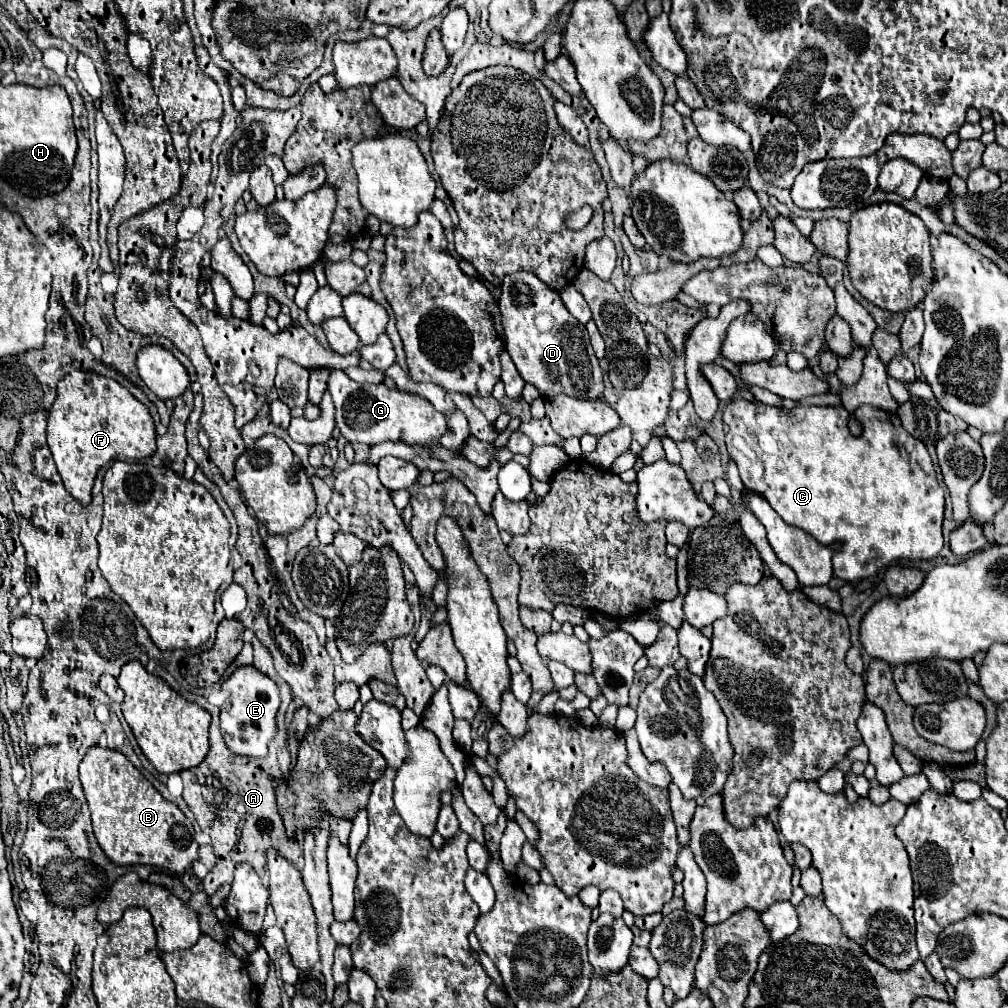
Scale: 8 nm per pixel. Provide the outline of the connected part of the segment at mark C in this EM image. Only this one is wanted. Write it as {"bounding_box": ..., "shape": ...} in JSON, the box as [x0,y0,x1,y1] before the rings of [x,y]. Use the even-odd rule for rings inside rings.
{"bounding_box":[724,399,944,581],"shape":[[[734,399],[732,403],[726,405],[724,409],[724,423],[730,427],[730,431],[726,433],[726,447],[728,447],[728,455],[730,459],[736,463],[738,471],[740,471],[740,479],[744,483],[746,489],[762,493],[768,503],[772,505],[772,509],[788,523],[794,527],[804,529],[806,533],[810,533],[818,543],[828,545],[832,541],[842,541],[842,549],[836,551],[836,555],[832,557],[832,565],[834,565],[834,575],[846,581],[854,581],[854,579],[864,579],[874,575],[880,567],[890,565],[892,561],[898,559],[934,559],[938,557],[938,553],[942,551],[942,517],[944,517],[944,491],[940,489],[938,481],[936,481],[936,471],[934,465],[930,461],[930,455],[924,451],[926,447],[922,443],[916,441],[908,441],[904,443],[902,439],[902,425],[900,419],[894,413],[882,411],[872,407],[872,417],[866,417],[862,413],[862,409],[850,413],[846,409],[838,409],[838,407],[796,407],[792,409],[792,415],[782,415],[774,405],[764,405],[758,401],[744,401],[744,399]],[[852,417],[858,417],[858,421],[864,427],[862,437],[854,437],[848,429],[848,421]]]}

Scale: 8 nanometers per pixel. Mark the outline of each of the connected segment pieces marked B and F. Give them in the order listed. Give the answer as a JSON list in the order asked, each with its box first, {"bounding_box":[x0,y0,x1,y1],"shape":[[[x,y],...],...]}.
[{"bounding_box":[80,745,198,873],"shape":[[[100,745],[90,747],[80,763],[80,781],[90,805],[94,835],[112,863],[158,865],[186,873],[186,869],[198,861],[192,823],[174,803],[166,801],[120,751]]]},{"bounding_box":[48,371,156,505],"shape":[[[74,371],[58,383],[58,395],[48,415],[48,447],[66,491],[78,503],[88,505],[98,469],[112,459],[150,457],[156,451],[156,429],[148,407],[118,381]]]}]

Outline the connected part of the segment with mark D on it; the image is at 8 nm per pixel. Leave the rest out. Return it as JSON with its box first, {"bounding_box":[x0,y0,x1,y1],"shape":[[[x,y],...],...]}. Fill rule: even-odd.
{"bounding_box":[498,271,604,399],"shape":[[[522,271],[506,275],[500,289],[502,289],[502,297],[500,297],[498,305],[500,305],[500,315],[502,315],[506,349],[512,357],[520,377],[526,383],[532,383],[540,391],[542,397],[556,397],[558,393],[564,393],[564,395],[576,397],[576,399],[598,399],[604,391],[602,369],[598,365],[598,357],[594,355],[586,327],[580,325],[580,321],[576,321],[568,313],[568,309],[564,309],[564,303],[560,301],[558,291],[544,285],[532,273],[522,273]]]}

